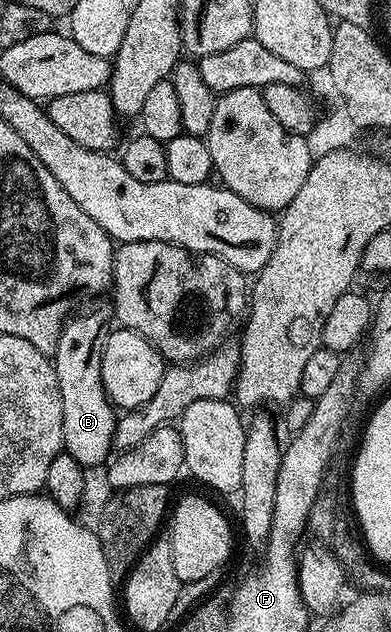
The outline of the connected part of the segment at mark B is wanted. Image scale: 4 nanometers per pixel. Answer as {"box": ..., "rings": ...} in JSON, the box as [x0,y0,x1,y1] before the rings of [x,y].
{"box":[53,307,116,469],"rings":[[[99,307],[96,311],[76,314],[63,324],[58,343],[53,347],[53,362],[57,385],[61,385],[63,410],[63,451],[71,454],[84,469],[102,468],[108,462],[115,441],[116,408],[113,406],[101,379],[101,357],[109,331],[109,311]]]}

